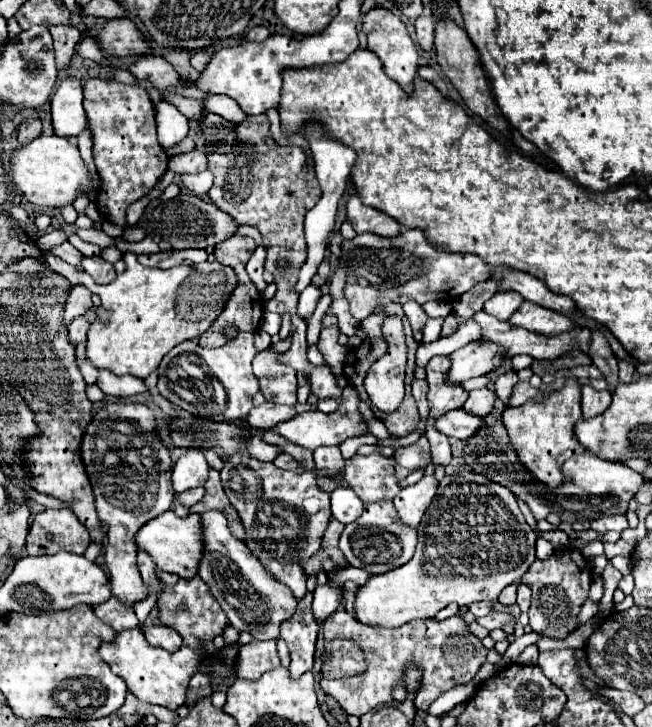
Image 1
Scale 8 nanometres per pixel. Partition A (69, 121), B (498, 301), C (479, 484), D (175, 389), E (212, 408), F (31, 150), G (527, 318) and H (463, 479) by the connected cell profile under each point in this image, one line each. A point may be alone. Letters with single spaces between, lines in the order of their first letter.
A
B
C H
D E
F
G

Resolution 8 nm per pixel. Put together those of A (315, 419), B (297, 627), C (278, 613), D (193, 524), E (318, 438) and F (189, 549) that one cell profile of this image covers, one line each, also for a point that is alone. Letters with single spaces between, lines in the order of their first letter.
A E
B
C
D F

